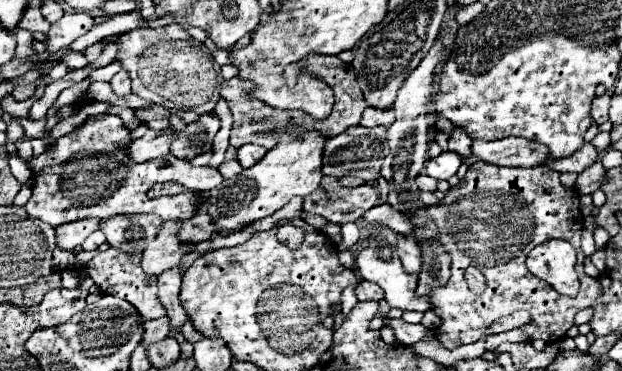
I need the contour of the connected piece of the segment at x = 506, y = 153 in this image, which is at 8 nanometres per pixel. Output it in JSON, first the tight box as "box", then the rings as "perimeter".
{"box":[472,138,550,168],"perimeter":[[[500,138],[500,140],[472,140],[472,156],[494,166],[520,166],[532,168],[544,164],[550,154],[546,146],[524,138]]]}

